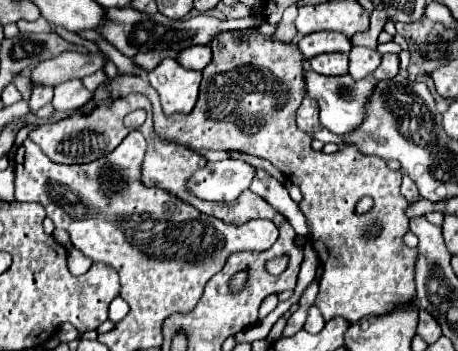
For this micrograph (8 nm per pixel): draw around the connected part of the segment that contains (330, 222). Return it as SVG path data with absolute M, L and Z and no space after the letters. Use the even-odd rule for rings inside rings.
M257 27L251 29L247 35L233 35L233 33L221 33L211 41L213 59L211 63L201 71L203 81L199 87L199 99L197 105L189 115L165 115L159 97L153 87L149 87L147 79L141 75L123 75L119 79L113 79L109 83L111 97L117 99L119 95L129 93L143 93L155 113L155 131L163 139L177 139L183 145L189 147L203 147L203 149L223 149L223 151L241 151L247 155L263 157L271 161L291 183L295 183L301 193L301 211L307 217L313 249L317 251L321 265L323 265L323 277L319 283L319 293L315 299L315 305L323 313L325 321L331 321L335 317L347 319L347 323L357 323L363 317L379 317L385 313L391 313L393 309L401 305L415 305L415 259L417 249L409 249L403 243L403 235L409 231L409 219L405 215L407 201L401 195L401 171L391 171L387 163L381 157L363 155L355 145L341 147L339 153L325 155L325 153L313 153L311 137L301 131L295 125L295 113L305 97L303 87L303 53L297 45L277 41L273 37L267 37L257 31ZM361 197L371 197L375 201L375 207L367 215L355 213L355 203ZM365 225L381 225L379 235L365 239Z

